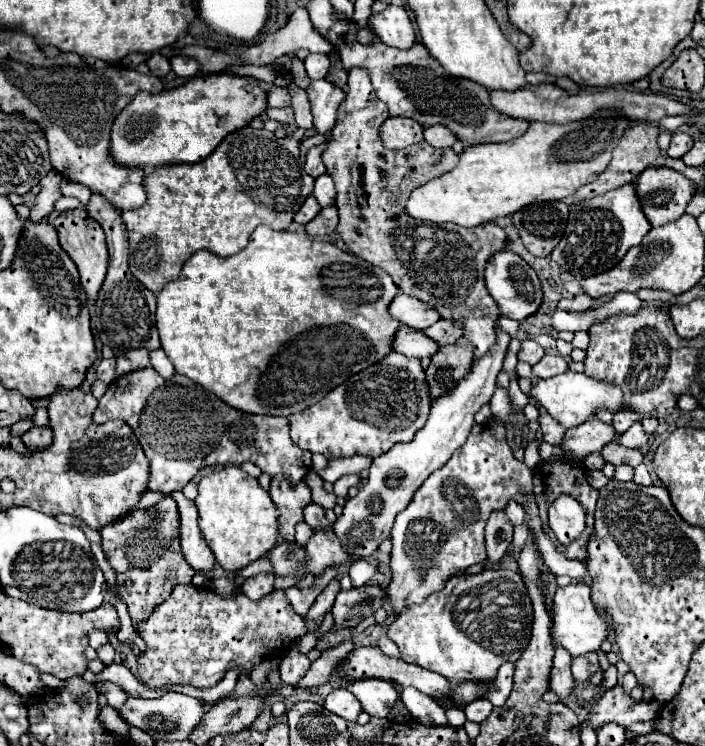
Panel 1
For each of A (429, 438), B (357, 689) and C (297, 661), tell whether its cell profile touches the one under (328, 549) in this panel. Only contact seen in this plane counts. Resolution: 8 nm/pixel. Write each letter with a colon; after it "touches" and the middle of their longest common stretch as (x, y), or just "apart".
A: touches (340, 543)
B: apart
C: apart

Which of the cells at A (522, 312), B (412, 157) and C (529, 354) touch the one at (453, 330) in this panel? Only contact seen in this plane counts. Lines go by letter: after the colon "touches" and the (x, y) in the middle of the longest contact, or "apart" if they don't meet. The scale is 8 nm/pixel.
A: apart
B: touches (455, 322)
C: apart

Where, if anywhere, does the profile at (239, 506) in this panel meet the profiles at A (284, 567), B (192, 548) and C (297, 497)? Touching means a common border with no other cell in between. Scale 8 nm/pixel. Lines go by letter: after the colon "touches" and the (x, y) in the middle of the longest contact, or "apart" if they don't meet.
A: touches (272, 547)
B: touches (202, 534)
C: touches (276, 512)

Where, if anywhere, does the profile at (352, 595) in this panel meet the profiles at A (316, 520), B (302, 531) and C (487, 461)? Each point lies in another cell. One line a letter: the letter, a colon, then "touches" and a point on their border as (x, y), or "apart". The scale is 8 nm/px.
A: apart
B: apart
C: touches (385, 596)

